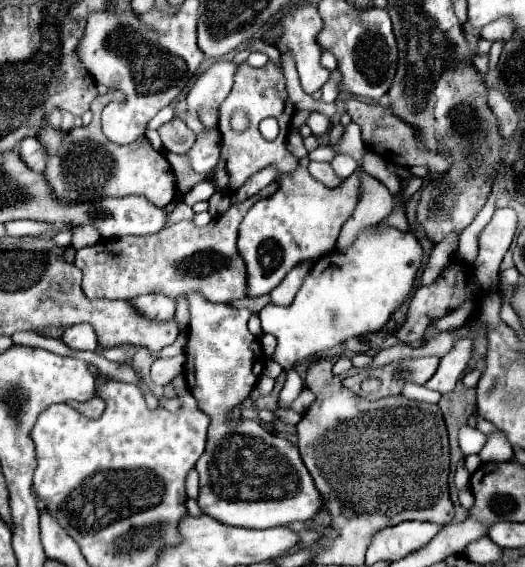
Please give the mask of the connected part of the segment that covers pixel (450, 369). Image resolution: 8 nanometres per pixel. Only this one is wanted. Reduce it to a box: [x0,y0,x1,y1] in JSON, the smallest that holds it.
[426,339,472,393]

